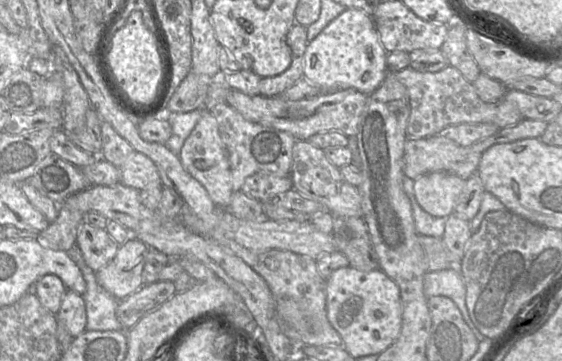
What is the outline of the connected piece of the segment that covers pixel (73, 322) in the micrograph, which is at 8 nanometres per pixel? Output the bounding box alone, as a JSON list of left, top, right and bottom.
[55,290,86,338]

